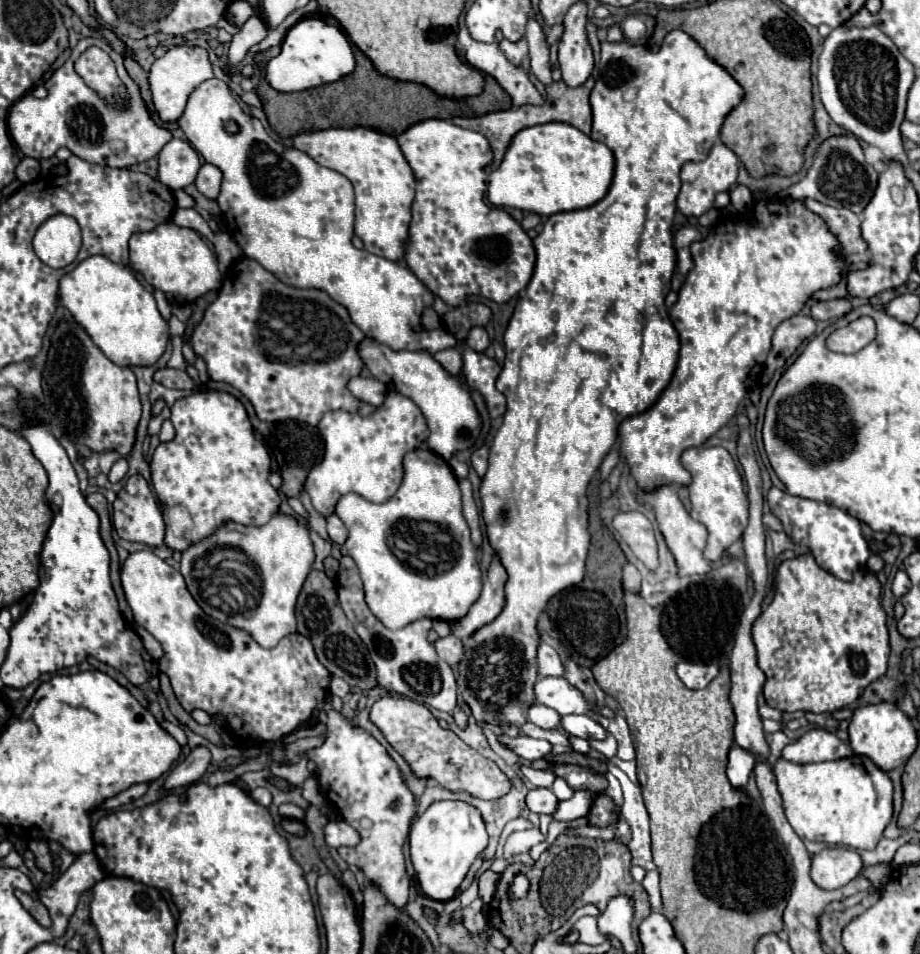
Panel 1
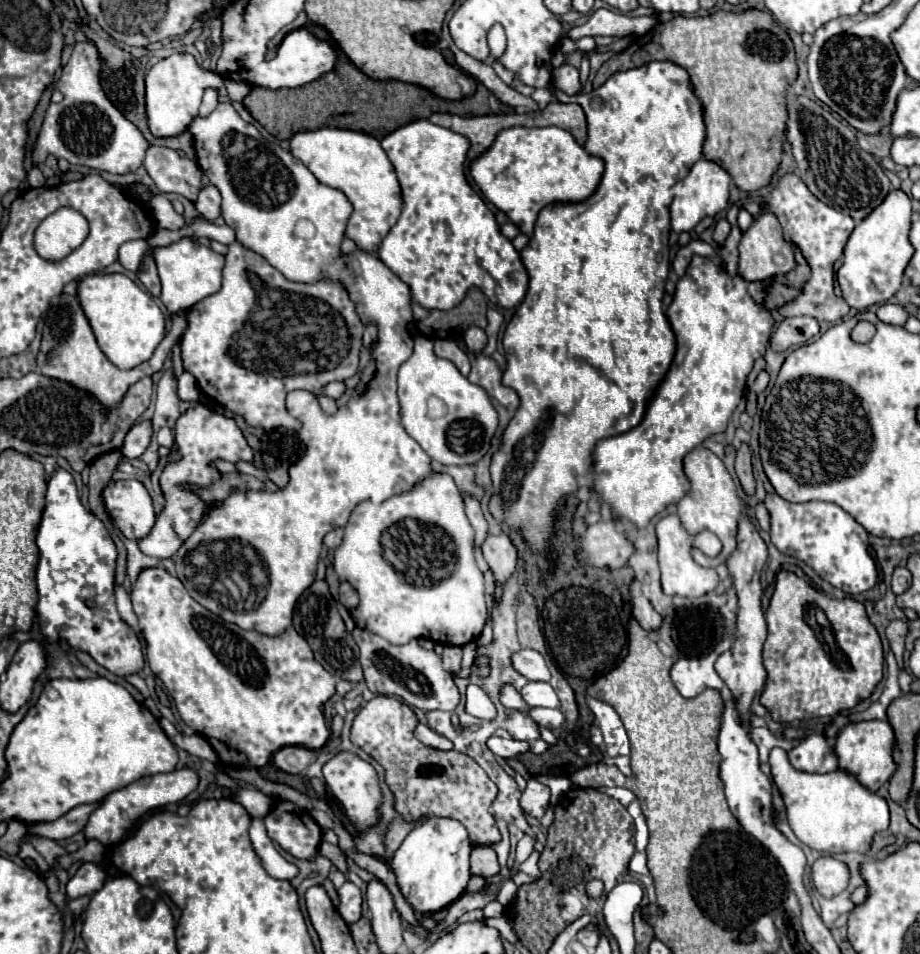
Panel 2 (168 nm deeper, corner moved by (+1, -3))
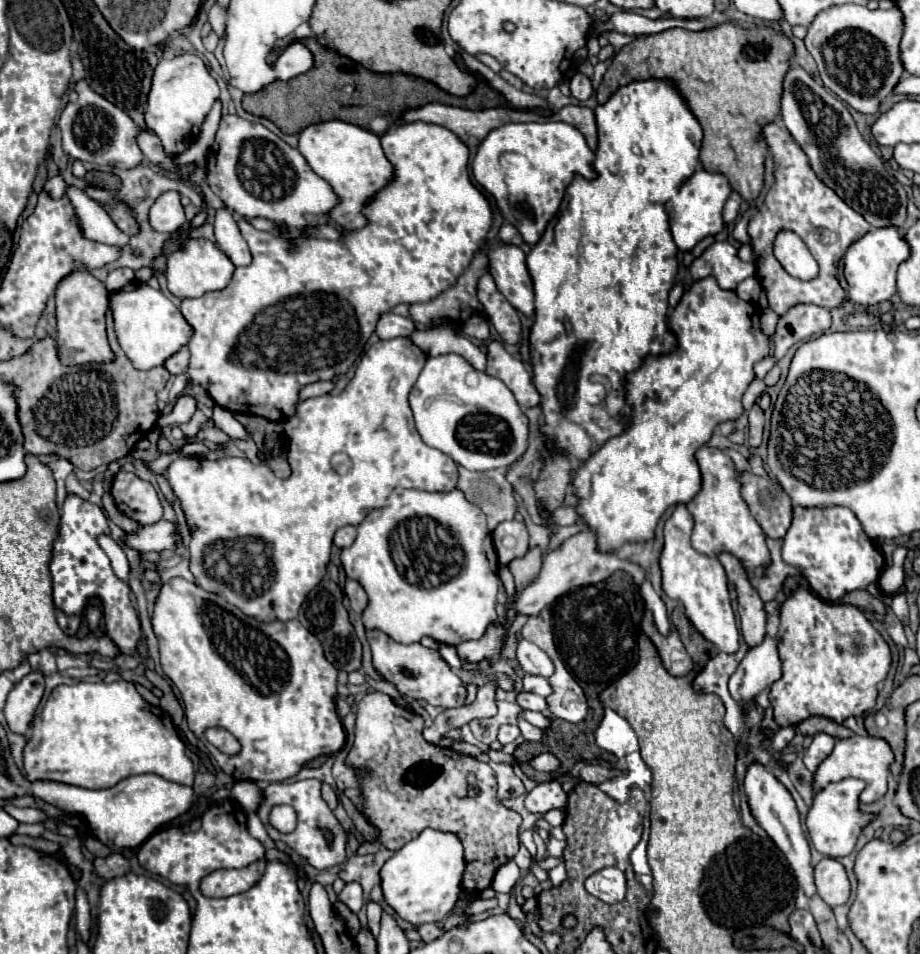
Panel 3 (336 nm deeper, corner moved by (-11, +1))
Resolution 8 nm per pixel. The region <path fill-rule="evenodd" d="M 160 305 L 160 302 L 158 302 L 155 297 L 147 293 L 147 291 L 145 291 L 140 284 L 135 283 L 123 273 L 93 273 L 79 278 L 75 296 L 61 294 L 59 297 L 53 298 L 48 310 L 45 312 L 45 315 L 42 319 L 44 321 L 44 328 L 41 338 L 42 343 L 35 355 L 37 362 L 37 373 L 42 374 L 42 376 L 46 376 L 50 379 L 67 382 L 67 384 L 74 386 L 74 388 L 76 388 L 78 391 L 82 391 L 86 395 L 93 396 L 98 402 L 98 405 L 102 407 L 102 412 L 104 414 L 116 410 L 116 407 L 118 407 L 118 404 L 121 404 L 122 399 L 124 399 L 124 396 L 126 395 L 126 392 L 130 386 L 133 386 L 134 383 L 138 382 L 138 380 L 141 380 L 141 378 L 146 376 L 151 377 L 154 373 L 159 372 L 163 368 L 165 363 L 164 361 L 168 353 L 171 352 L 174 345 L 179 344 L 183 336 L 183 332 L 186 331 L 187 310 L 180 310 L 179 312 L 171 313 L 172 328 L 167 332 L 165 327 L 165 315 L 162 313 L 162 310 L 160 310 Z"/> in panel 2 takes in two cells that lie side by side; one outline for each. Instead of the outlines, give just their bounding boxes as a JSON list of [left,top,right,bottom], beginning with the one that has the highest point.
[[75,273,166,370],[36,294,187,414]]

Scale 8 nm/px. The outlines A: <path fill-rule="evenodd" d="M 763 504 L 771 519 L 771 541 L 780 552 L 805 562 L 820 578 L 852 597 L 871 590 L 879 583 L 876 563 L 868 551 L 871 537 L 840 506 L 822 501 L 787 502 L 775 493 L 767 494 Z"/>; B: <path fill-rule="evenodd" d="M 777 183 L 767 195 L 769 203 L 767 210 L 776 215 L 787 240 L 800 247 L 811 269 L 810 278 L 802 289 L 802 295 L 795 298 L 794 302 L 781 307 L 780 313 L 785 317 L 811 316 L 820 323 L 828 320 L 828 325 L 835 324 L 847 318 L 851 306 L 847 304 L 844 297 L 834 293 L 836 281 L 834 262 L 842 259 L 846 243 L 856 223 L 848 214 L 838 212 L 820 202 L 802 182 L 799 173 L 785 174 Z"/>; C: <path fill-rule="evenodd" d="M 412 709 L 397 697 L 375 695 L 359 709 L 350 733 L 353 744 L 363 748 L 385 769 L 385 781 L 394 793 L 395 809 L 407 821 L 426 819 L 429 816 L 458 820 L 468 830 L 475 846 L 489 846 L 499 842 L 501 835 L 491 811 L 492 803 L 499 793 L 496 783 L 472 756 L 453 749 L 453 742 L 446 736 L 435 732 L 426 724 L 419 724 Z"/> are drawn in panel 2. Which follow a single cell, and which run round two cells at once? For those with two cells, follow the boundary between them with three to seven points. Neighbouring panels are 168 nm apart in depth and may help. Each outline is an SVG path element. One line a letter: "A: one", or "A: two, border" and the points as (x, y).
A: one
B: one
C: two, border (419, 724), (413, 733), (422, 742), (438, 749), (452, 749)

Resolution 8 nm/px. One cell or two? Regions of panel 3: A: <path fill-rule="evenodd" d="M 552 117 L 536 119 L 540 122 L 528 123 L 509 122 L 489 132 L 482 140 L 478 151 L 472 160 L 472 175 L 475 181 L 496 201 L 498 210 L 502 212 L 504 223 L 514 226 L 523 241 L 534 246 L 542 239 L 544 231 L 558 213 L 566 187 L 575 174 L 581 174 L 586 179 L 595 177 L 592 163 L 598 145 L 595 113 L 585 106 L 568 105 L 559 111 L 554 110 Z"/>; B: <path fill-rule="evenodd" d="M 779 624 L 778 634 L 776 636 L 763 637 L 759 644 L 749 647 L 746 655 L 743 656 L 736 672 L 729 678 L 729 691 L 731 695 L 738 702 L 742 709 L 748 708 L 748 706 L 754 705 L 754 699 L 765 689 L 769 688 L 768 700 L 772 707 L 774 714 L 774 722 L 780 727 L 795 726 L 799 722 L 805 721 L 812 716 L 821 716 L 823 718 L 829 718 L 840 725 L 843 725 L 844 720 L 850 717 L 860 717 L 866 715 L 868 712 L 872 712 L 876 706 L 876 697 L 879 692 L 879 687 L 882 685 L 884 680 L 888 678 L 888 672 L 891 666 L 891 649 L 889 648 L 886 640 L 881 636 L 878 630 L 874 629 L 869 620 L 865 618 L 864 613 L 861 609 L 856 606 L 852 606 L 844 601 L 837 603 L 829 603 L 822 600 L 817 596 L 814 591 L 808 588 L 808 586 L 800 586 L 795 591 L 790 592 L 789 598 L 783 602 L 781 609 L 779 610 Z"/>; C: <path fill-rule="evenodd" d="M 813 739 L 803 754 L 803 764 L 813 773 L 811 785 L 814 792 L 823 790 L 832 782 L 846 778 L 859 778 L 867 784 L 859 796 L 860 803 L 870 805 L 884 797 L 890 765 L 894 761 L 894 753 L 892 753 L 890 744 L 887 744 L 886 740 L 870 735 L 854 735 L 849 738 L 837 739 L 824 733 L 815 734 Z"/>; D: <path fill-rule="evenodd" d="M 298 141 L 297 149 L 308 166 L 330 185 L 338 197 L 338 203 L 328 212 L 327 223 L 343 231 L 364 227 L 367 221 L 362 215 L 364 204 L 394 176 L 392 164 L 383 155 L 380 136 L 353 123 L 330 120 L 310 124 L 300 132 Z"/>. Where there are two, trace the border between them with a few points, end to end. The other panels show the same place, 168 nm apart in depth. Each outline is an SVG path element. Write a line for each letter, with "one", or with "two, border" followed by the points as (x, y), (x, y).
A: two, border (544, 119), (565, 121), (573, 125), (583, 135), (587, 145), (594, 151)
B: two, border (775, 636), (778, 657), (781, 662), (781, 674), (768, 687)
C: two, border (837, 739), (831, 752), (813, 772)
D: one

